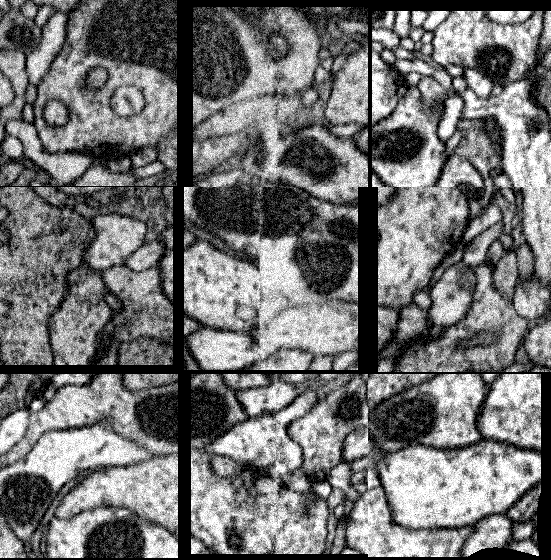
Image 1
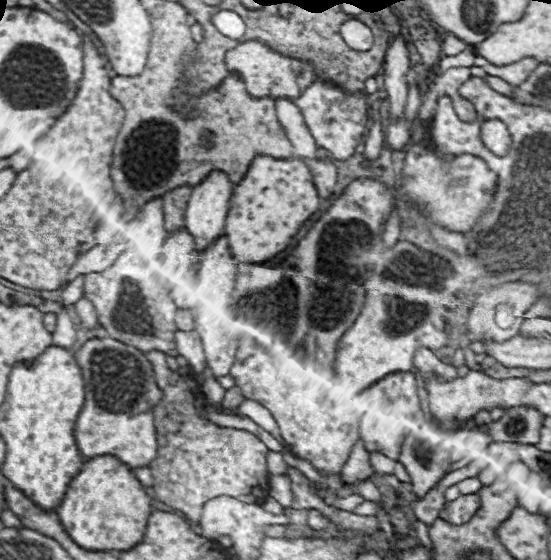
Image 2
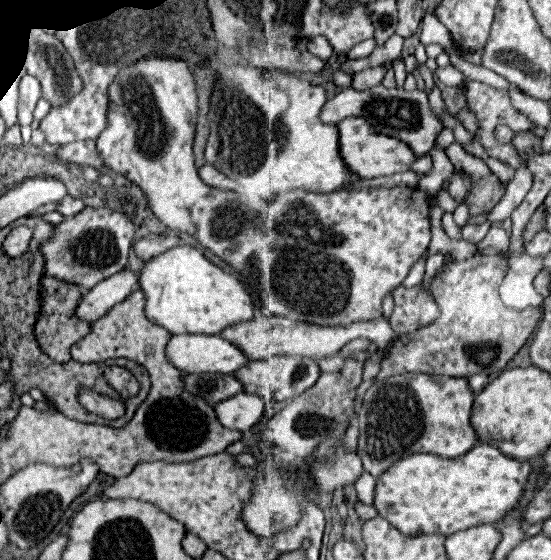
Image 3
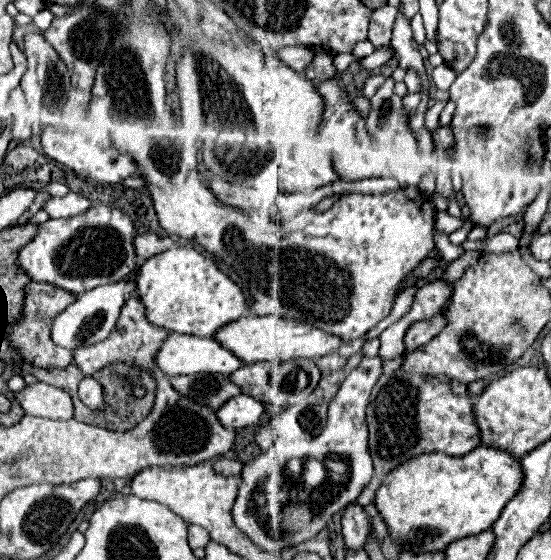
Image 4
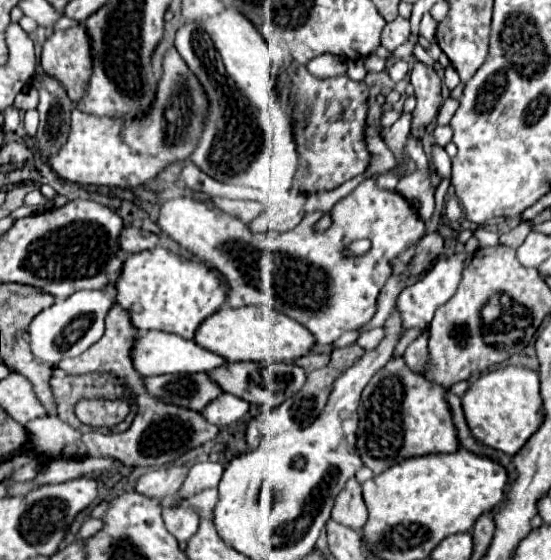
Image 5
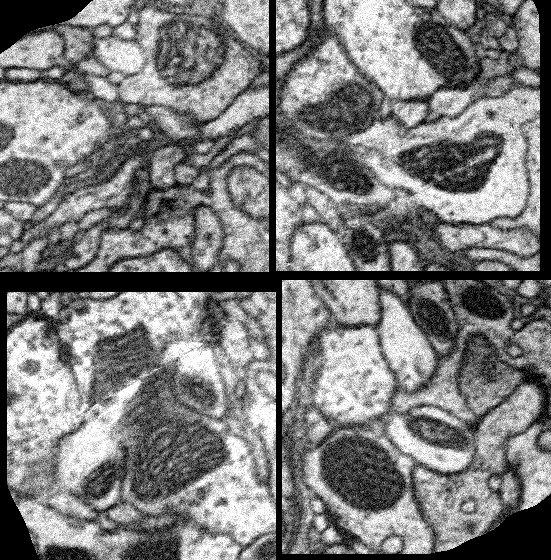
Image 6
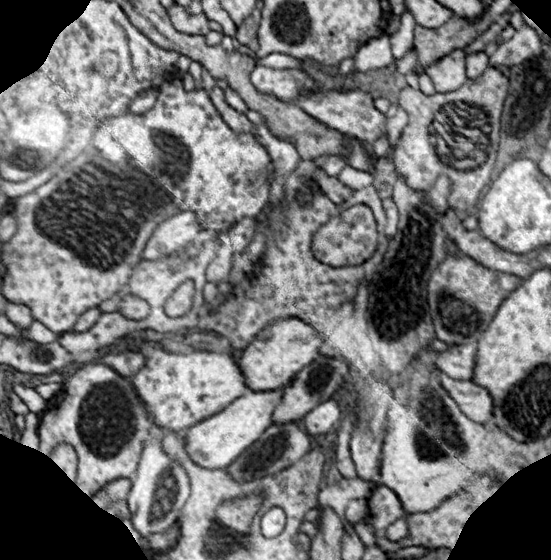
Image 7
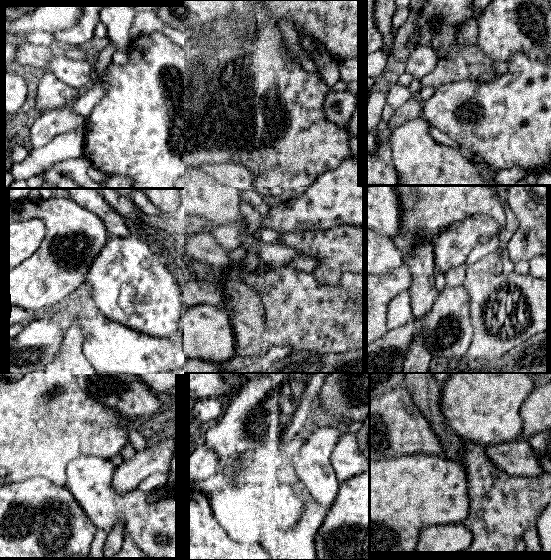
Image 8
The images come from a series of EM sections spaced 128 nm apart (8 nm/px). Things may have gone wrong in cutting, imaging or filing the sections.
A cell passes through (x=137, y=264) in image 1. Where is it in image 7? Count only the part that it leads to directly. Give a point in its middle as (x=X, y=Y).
(x=160, y=488)

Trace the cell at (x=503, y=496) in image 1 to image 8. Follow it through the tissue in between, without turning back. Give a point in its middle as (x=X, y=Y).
(x=377, y=510)

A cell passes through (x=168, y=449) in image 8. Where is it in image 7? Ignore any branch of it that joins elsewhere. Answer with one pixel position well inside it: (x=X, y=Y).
(x=326, y=550)

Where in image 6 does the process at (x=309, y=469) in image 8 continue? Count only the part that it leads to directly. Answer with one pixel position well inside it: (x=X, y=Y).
(x=445, y=101)

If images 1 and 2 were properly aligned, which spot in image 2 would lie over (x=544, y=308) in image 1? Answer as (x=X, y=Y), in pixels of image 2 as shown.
(x=204, y=532)

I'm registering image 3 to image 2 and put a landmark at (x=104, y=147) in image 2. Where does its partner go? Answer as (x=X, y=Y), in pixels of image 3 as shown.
(x=178, y=468)

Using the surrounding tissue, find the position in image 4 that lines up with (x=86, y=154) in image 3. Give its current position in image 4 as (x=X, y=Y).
(x=94, y=155)

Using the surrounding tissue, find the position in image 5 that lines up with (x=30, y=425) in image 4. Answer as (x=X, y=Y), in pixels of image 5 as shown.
(x=22, y=424)

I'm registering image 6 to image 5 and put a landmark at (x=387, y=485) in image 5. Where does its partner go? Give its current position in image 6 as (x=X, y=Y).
(x=388, y=73)

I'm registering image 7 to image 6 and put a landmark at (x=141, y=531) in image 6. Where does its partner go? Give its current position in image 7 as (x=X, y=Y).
(x=5, y=218)

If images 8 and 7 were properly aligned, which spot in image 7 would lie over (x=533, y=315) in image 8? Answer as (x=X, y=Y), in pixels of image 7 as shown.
(x=482, y=114)

